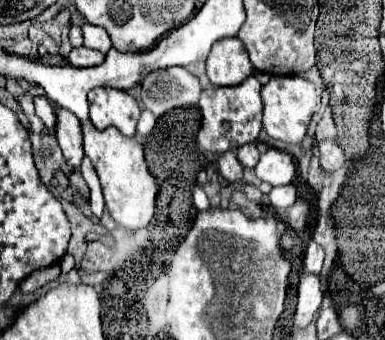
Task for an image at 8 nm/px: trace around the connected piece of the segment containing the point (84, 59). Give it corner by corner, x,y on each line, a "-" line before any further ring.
78,47
70,51
68,61
74,67
92,67
92,65
100,65
104,61
104,55
98,51
90,51
88,47

